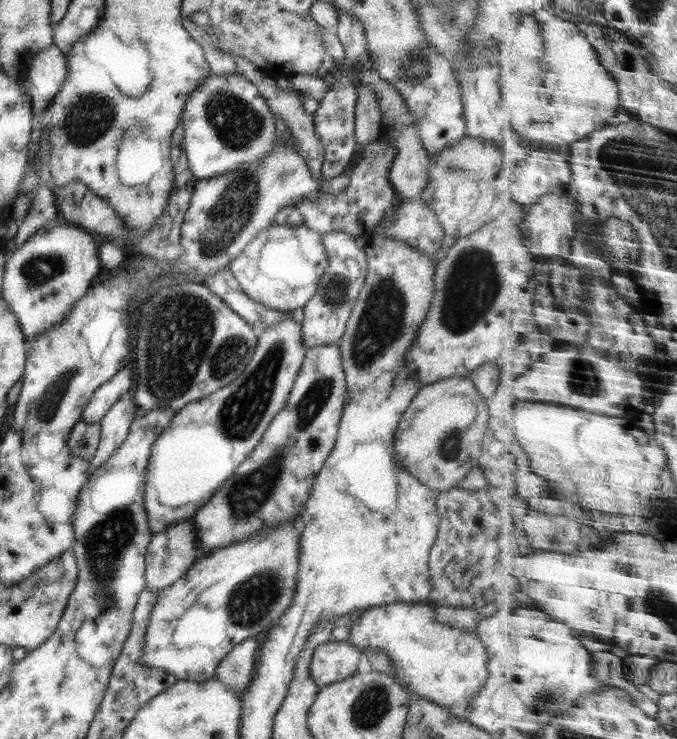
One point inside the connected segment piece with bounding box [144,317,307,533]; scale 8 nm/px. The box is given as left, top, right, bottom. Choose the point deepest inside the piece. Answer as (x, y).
(208, 439)

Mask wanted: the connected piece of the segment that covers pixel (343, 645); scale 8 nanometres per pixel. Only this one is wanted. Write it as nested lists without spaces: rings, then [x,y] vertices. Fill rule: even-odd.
[[[331,640],[320,644],[312,653],[309,673],[320,687],[344,680],[356,672],[362,653],[348,641]]]

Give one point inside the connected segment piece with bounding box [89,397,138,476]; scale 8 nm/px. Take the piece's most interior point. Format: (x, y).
(115, 424)

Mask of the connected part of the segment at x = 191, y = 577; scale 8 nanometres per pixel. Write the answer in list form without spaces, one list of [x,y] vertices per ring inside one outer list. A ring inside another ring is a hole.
[[[300,514],[296,517],[289,518],[285,522],[281,522],[277,526],[265,526],[261,532],[253,534],[242,542],[235,542],[225,546],[224,548],[216,548],[211,550],[208,554],[204,554],[198,557],[194,564],[181,576],[174,584],[157,591],[157,599],[153,604],[151,615],[149,616],[148,626],[145,628],[146,646],[143,647],[143,651],[140,655],[140,660],[145,666],[153,666],[154,668],[161,668],[173,674],[177,680],[186,681],[205,681],[208,679],[214,679],[216,669],[220,664],[220,661],[239,643],[244,640],[253,638],[260,632],[266,632],[270,627],[274,626],[277,622],[277,618],[289,607],[292,602],[293,592],[296,588],[297,572],[299,567],[299,554],[300,554],[300,535],[302,532],[302,526],[298,520]],[[192,606],[202,606],[206,610],[206,622],[198,622],[198,628],[178,628],[178,620],[182,618],[183,614],[186,614]]]

